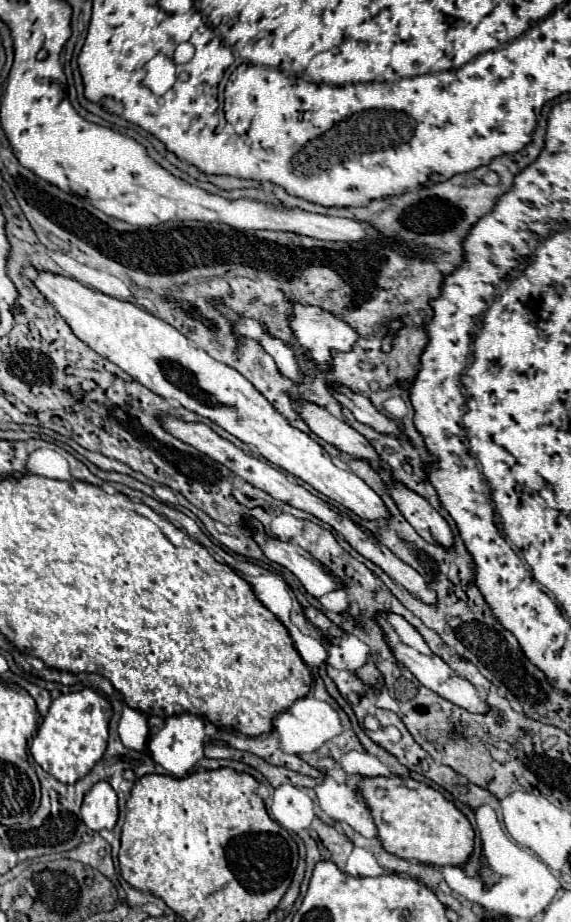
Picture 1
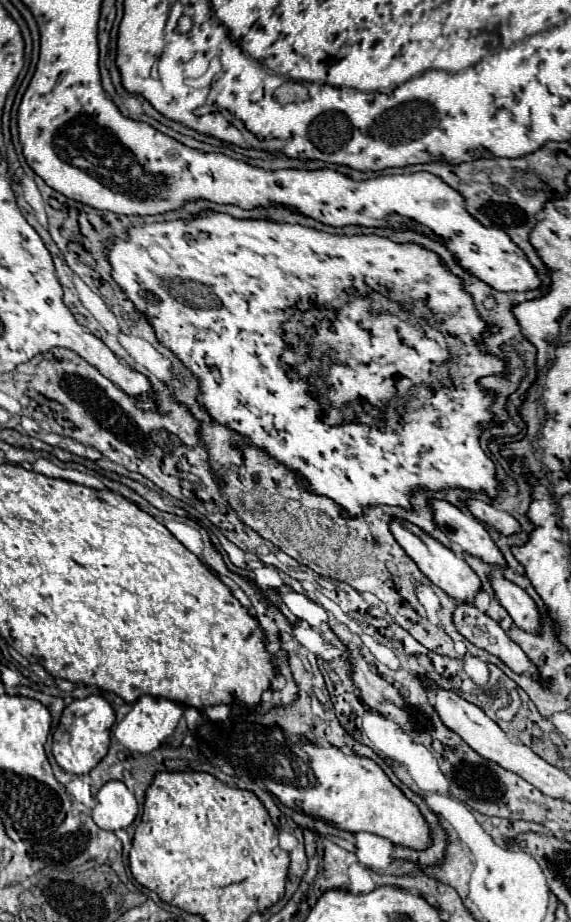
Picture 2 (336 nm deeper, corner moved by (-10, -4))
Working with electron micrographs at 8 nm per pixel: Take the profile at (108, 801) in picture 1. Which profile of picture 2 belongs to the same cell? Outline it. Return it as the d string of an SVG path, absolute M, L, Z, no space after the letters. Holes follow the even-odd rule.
M109 780L97 792L97 804L91 812L95 824L103 830L127 828L137 816L137 800L121 780Z

